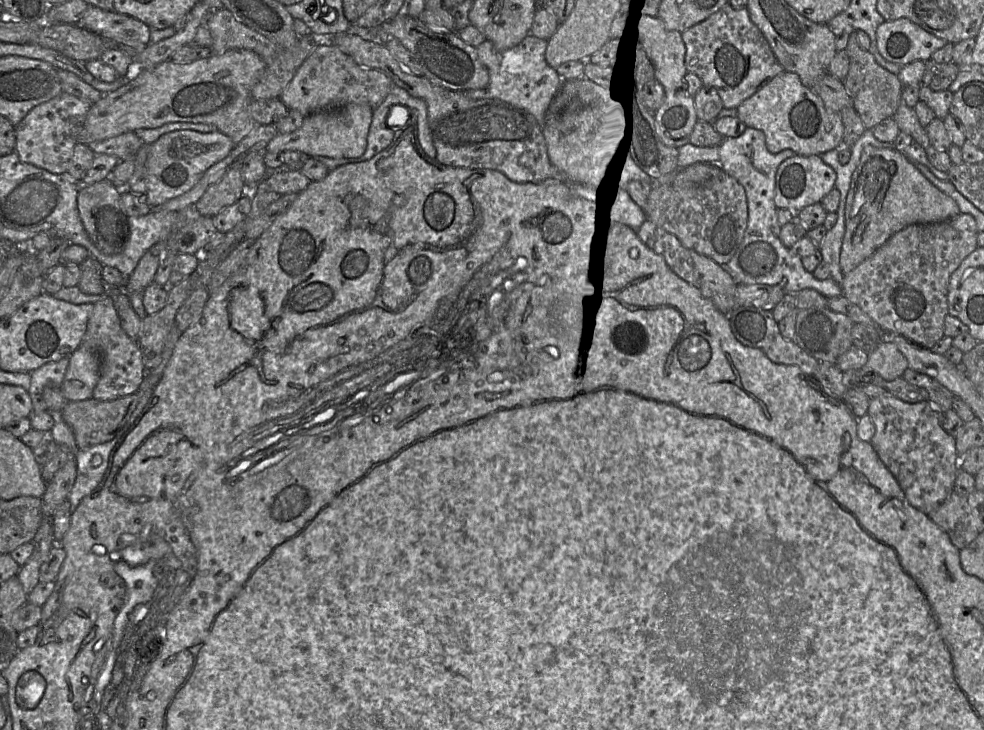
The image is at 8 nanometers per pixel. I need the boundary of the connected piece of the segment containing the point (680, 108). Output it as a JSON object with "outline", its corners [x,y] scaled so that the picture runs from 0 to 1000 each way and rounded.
{"outline":[[[671,26],[648,30],[636,42],[637,49],[652,55],[662,67],[666,84],[666,107],[675,121],[676,136],[666,156],[668,185],[676,199],[685,203],[700,196],[709,162],[705,134],[696,123],[695,105],[699,97],[696,89],[697,64],[693,45],[678,40]]]}

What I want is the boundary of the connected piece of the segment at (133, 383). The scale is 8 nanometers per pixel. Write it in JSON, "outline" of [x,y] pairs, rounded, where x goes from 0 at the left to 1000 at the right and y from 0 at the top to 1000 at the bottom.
{"outline":[[[111,396],[108,404],[101,405],[105,407],[96,416],[83,474],[96,479],[102,493],[102,515],[95,536],[95,545],[99,548],[115,548],[139,538],[148,514],[148,505],[140,468],[132,463],[123,448],[122,436],[112,405]]]}

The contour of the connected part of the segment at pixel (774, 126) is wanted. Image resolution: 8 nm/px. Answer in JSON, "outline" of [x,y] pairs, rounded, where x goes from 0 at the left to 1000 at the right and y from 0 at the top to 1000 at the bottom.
{"outline":[[[799,96],[755,138],[748,159],[759,174],[775,179],[778,201],[785,211],[803,204],[809,212],[833,212],[856,199],[858,174],[854,156],[840,149],[834,134],[815,115],[811,101]]]}

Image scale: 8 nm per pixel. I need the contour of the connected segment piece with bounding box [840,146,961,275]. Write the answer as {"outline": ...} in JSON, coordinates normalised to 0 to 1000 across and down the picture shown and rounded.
{"outline":[[[880,200],[866,238],[860,271],[859,322],[854,347],[857,377],[921,310],[957,304],[976,292],[972,275],[949,255],[918,210],[910,203]]]}

